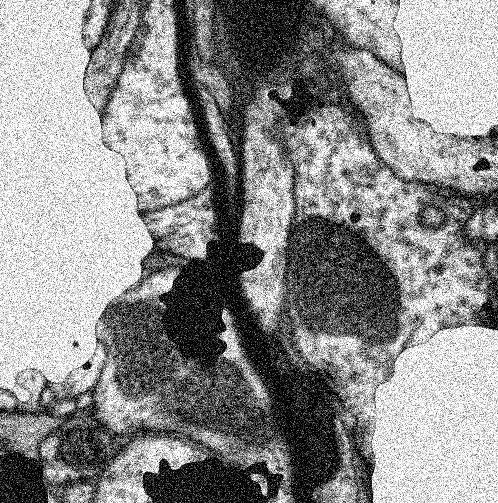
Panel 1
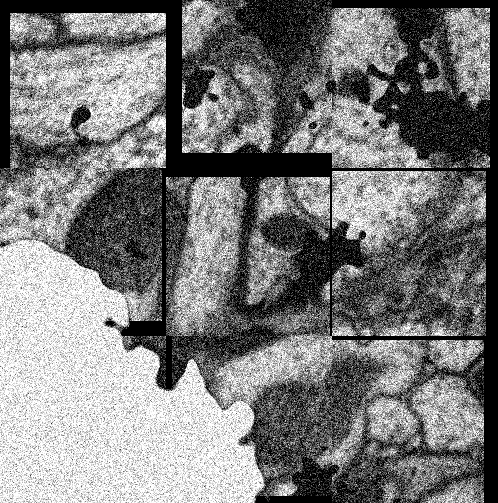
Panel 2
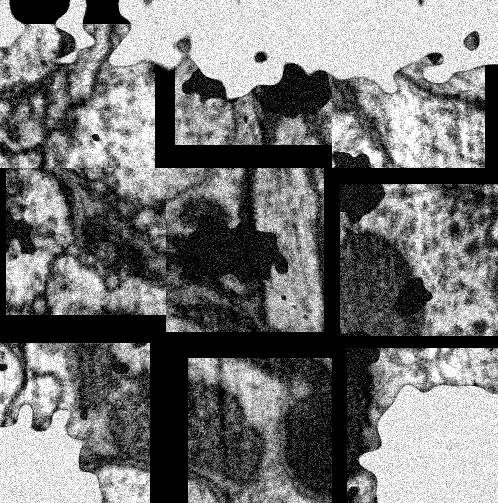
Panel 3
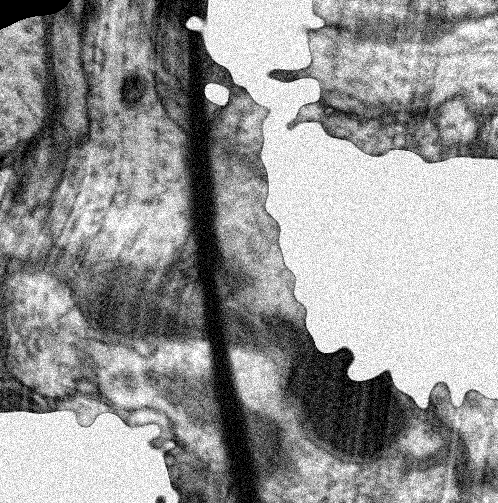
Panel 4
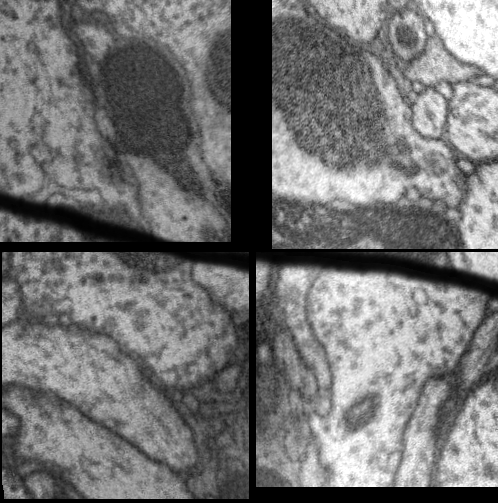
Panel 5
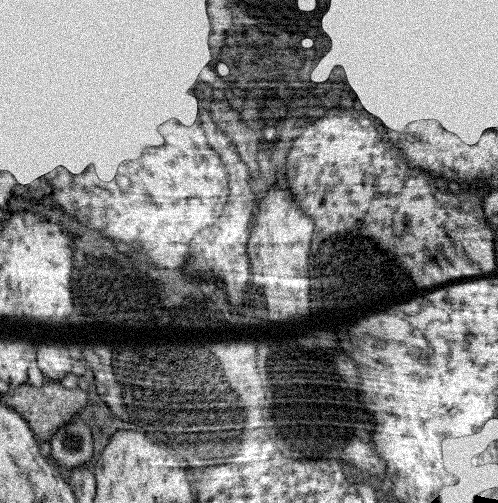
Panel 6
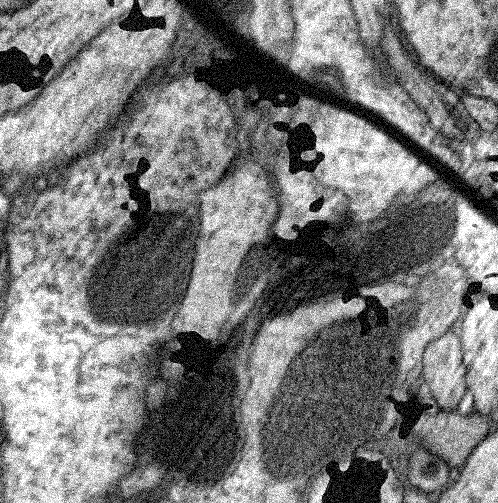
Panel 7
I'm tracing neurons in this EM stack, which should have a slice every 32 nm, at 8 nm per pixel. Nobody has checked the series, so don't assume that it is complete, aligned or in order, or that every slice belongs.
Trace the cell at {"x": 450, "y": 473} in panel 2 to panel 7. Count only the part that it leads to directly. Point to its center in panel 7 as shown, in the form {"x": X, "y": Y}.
{"x": 448, "y": 437}

